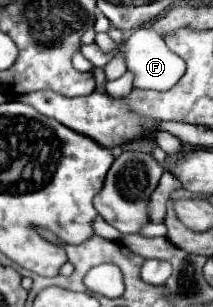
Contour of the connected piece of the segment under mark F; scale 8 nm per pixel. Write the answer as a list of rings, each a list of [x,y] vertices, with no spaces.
[[[143,25],[143,27],[135,29],[135,33],[127,39],[127,43],[119,45],[117,51],[125,53],[125,57],[127,57],[127,69],[135,73],[135,87],[139,87],[139,89],[167,91],[185,73],[183,59],[179,59],[179,55],[175,55],[173,51],[169,51],[169,47],[165,45],[163,37],[151,25]]]

